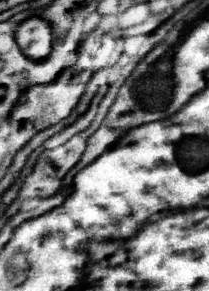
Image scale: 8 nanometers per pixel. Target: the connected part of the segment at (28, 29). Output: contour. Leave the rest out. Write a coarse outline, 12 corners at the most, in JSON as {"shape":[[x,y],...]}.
{"shape":[[28,18],[16,28],[16,44],[34,62],[48,58],[48,22]]}

